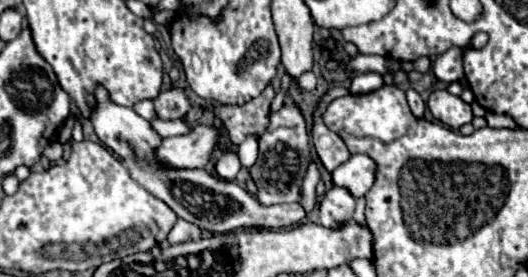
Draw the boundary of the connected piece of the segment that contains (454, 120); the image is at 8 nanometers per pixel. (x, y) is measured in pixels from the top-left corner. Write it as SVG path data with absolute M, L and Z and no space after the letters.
M435 90L435 92L431 92L431 96L427 100L427 106L429 106L431 114L439 122L443 122L445 126L449 126L453 130L457 130L463 124L467 124L467 122L473 120L471 106L465 104L459 96L449 94L447 90Z

